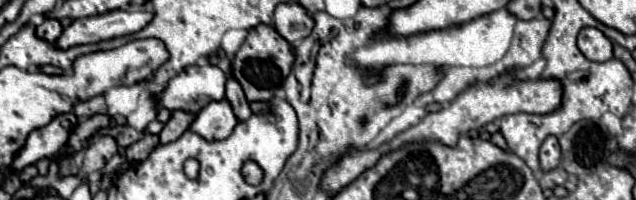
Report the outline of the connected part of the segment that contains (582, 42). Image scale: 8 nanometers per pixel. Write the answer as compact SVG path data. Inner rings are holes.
M583 27L577 37L577 47L589 61L609 61L613 57L613 43L595 27Z

